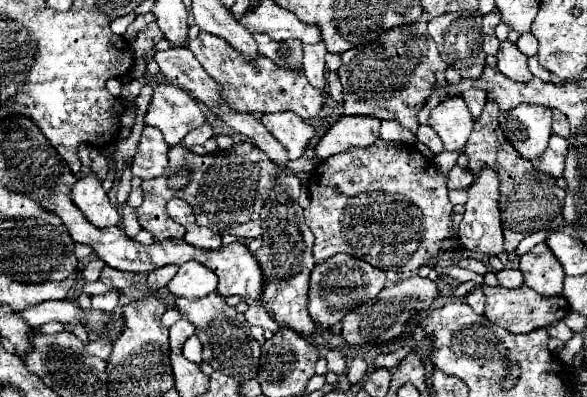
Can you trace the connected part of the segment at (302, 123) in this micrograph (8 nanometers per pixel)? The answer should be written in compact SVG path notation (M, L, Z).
M292 112L264 114L260 120L268 132L288 150L288 160L302 158L308 142L316 136L316 128Z

